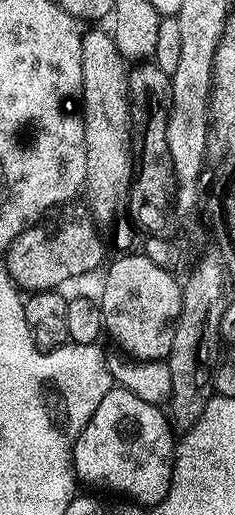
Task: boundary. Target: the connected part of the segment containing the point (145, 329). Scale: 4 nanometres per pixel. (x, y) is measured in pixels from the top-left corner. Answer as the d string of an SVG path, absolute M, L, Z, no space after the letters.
M141 254L122 256L119 260L112 261L110 269L108 268L109 264L105 269L106 281L102 284L102 296L100 295L102 327L105 335L107 337L110 335L123 348L121 351L135 361L165 361L169 350L172 349L173 328L181 312L182 284L178 280L174 281L175 273L160 270L160 266L148 262L148 258Z

